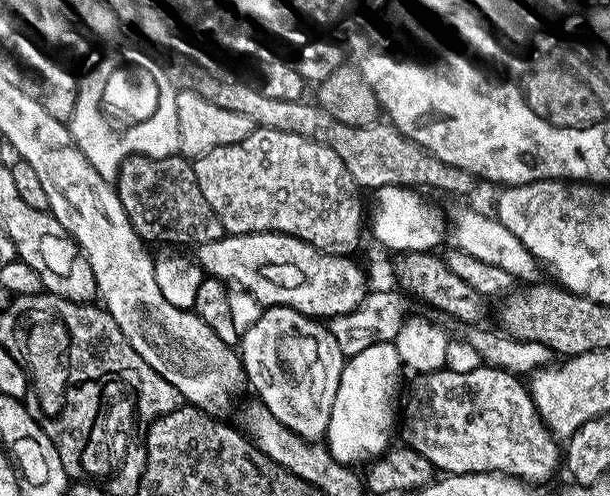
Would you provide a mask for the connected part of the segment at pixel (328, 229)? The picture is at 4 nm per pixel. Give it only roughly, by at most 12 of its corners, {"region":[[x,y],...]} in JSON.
{"region":[[256,128],[194,157],[224,233],[350,257],[365,200],[309,138]]}

